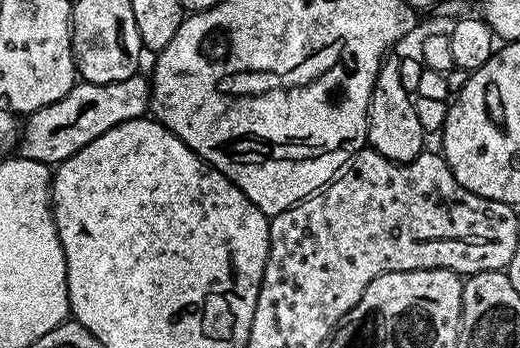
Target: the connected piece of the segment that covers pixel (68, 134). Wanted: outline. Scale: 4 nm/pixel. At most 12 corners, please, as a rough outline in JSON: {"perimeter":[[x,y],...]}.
{"perimeter":[[79,82],[20,127],[21,158],[57,165],[143,118],[150,84]]}

